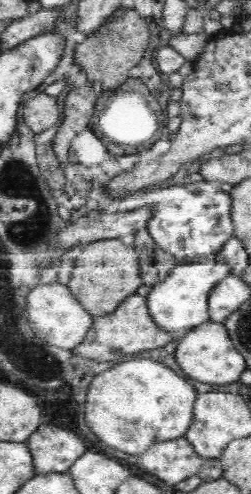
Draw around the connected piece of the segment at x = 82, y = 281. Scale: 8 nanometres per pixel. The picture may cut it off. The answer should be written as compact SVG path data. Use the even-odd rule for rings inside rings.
M105 239L89 243L76 254L75 266L68 287L73 296L96 317L108 315L144 284L141 258L134 248L127 248L119 239Z

